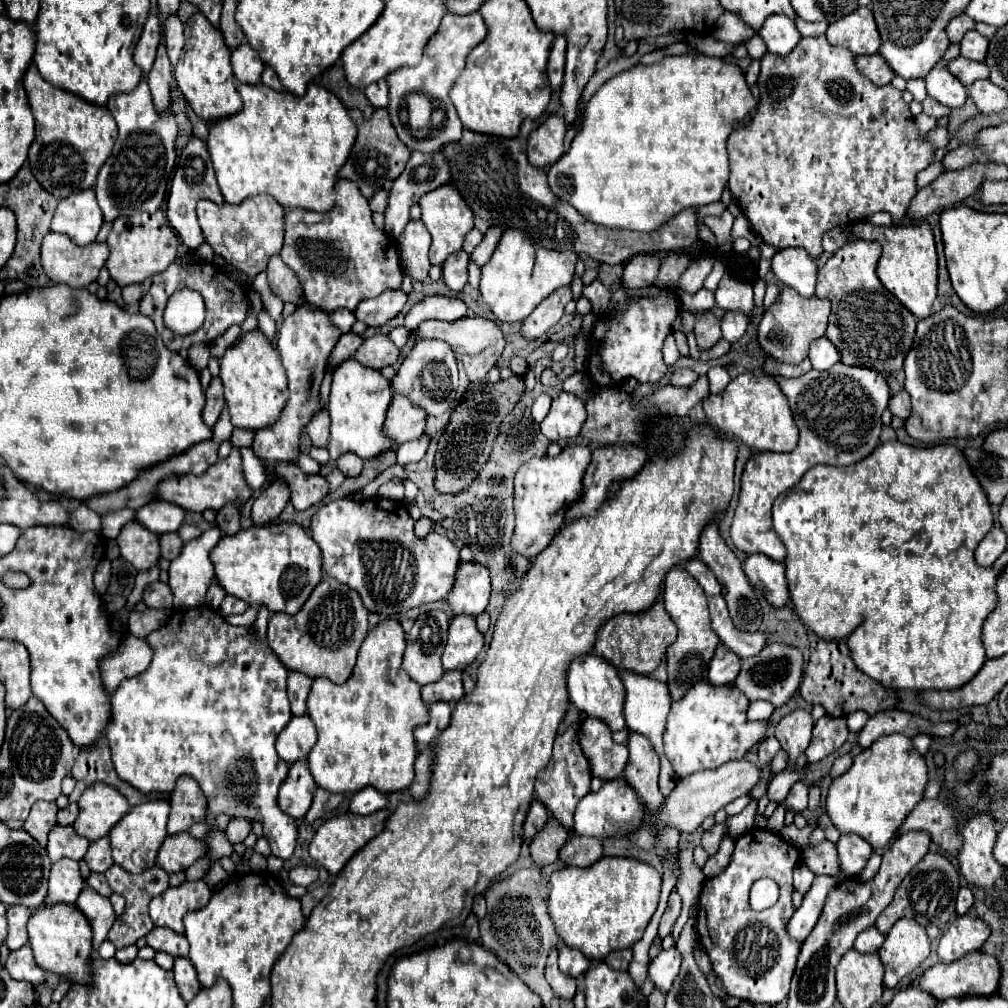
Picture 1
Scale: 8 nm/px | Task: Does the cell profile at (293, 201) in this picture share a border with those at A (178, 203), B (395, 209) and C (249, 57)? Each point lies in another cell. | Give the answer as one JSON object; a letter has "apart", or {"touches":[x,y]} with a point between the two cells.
{"A":{"touches":[214,173]},"B":"apart","C":{"touches":[250,83]}}

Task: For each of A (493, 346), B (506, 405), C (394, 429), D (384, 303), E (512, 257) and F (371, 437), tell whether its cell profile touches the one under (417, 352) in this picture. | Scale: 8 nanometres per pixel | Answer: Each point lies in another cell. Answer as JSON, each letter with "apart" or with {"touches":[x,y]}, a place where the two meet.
{"A":{"touches":[443,341]},"B":{"touches":[456,403]},"C":{"touches":[413,401]},"D":"apart","E":"apart","F":{"touches":[391,387]}}

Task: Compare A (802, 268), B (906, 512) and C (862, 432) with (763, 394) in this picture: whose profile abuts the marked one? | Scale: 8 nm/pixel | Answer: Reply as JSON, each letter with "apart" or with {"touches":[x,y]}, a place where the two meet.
{"A":"apart","B":"apart","C":{"touches":[793,419]}}

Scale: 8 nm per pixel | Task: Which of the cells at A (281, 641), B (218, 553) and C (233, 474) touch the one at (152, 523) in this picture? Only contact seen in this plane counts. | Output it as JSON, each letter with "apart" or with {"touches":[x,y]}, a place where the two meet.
{"A":"apart","B":"apart","C":{"touches":[172,503]}}

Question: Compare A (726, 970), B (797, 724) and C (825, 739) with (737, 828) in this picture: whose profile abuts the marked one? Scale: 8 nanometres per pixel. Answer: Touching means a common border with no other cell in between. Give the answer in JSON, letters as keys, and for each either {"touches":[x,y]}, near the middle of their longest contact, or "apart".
{"A":{"touches":[743,833]},"B":"apart","C":"apart"}

